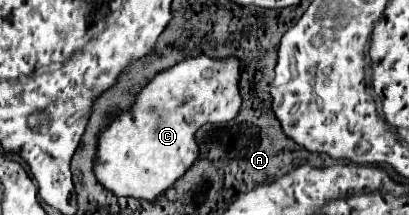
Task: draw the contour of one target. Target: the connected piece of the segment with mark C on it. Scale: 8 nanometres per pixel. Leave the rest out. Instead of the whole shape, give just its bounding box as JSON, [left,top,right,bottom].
[94,55,240,199]

